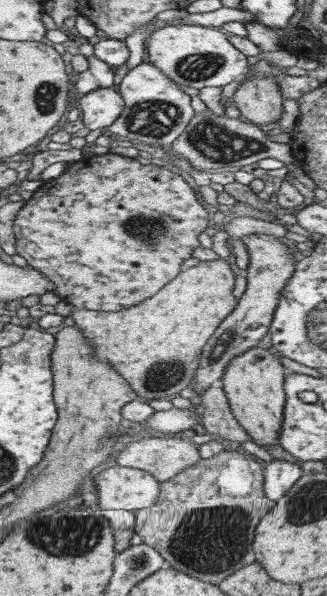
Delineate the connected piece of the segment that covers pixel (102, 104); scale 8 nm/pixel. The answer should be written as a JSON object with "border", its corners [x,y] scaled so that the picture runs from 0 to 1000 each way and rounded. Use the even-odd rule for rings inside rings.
{"border":[[[339,146],[266,154],[239,171],[248,183],[242,206],[272,220],[327,215],[376,185],[376,166]]]}

